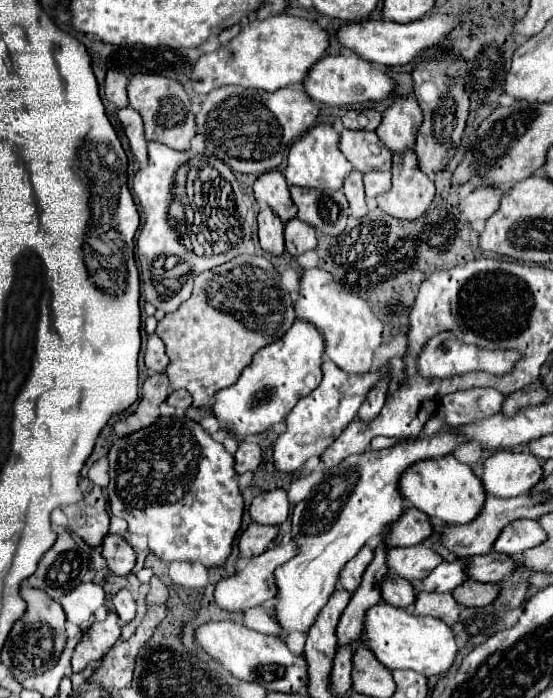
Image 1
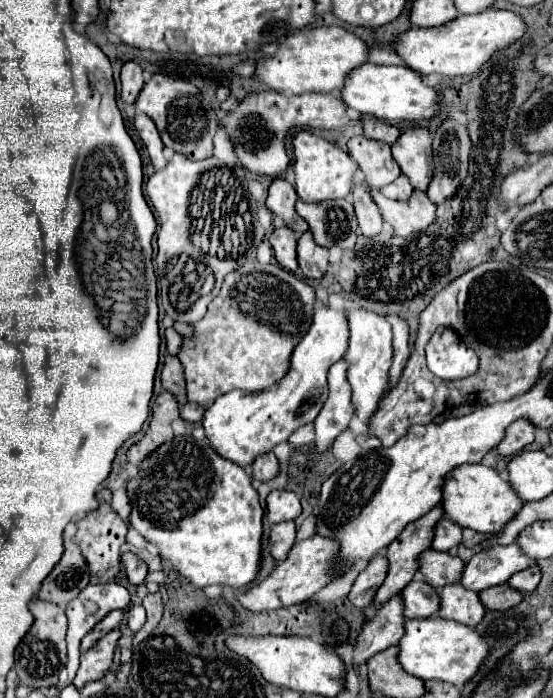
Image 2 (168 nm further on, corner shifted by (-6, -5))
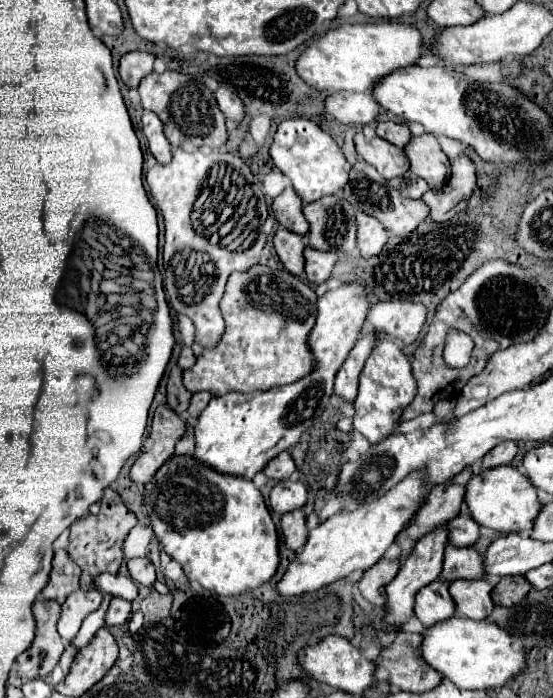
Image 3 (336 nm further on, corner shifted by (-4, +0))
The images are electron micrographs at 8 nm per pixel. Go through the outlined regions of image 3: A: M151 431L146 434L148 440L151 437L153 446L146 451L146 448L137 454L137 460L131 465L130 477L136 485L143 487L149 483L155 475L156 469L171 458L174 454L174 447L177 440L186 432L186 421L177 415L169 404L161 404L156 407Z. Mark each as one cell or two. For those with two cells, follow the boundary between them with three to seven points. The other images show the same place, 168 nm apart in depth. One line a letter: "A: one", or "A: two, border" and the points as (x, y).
A: one

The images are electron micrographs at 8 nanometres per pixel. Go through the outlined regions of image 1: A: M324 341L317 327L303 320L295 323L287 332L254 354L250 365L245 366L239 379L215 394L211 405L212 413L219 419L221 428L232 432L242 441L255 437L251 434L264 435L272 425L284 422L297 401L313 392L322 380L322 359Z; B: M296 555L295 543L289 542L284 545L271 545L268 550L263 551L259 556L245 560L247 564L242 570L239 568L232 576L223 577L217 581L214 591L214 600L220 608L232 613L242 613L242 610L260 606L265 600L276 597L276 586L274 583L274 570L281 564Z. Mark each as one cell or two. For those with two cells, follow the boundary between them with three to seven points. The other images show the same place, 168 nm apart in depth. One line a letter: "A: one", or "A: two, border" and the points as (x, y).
A: one
B: one

